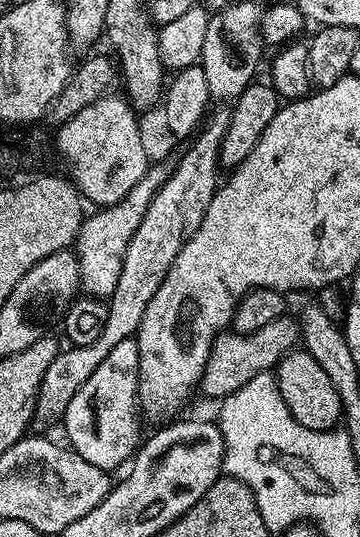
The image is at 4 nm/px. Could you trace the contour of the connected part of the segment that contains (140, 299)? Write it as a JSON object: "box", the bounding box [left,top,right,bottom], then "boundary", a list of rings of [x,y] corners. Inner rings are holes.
{"box":[36,108,233,423],"boundary":[[[217,108],[217,111],[215,110],[208,115],[208,118],[192,139],[193,144],[186,150],[177,167],[175,165],[172,167],[169,178],[161,185],[159,192],[151,200],[139,228],[135,228],[135,232],[125,249],[123,268],[119,272],[119,284],[115,284],[115,292],[109,295],[107,299],[109,303],[107,325],[103,327],[103,333],[99,335],[99,340],[95,340],[95,344],[69,346],[62,349],[55,360],[51,362],[51,368],[47,368],[37,393],[36,421],[60,423],[67,412],[67,404],[71,404],[75,392],[79,392],[79,388],[83,388],[83,384],[87,384],[88,378],[95,373],[95,368],[99,368],[99,364],[103,364],[105,357],[110,354],[111,348],[115,348],[115,344],[136,335],[139,324],[143,320],[143,314],[147,312],[147,306],[151,304],[151,298],[155,296],[155,292],[159,292],[159,286],[163,284],[167,272],[175,264],[175,256],[179,256],[179,252],[185,247],[187,240],[203,224],[203,218],[211,200],[217,195],[219,185],[217,170],[219,171],[221,166],[221,145],[223,144],[223,136],[227,136],[227,128],[231,124],[231,116],[233,115],[232,109],[229,108]]]}

